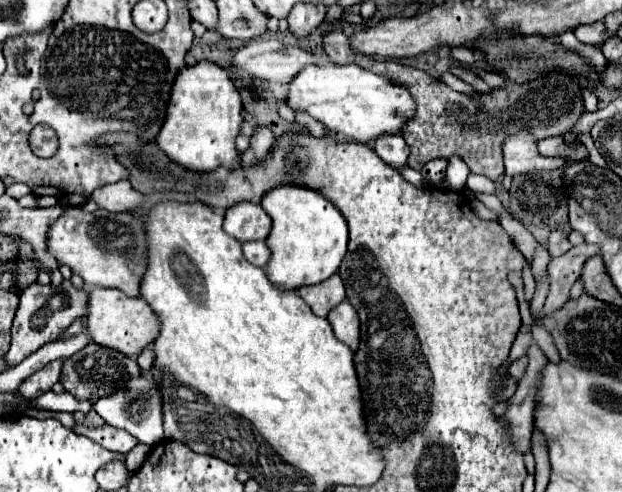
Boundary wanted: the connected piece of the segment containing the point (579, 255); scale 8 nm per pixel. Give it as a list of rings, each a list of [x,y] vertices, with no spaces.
[[[582,243],[578,247],[572,247],[562,257],[552,257],[552,261],[548,265],[550,293],[548,293],[546,305],[544,305],[546,315],[552,315],[568,301],[570,287],[574,285],[574,281],[578,281],[582,267],[584,267],[584,261],[588,261],[588,257],[594,257],[598,253],[600,253],[598,245]]]

